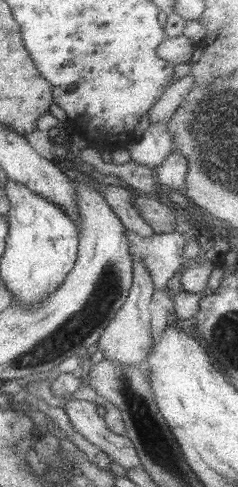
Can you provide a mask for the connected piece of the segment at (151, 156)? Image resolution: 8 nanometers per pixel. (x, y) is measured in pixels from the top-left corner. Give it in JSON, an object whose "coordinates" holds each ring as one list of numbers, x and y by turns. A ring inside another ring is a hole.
{"coordinates":[[165,122,149,124,141,140,132,141,126,148,131,161,154,170,171,153,172,144]]}

